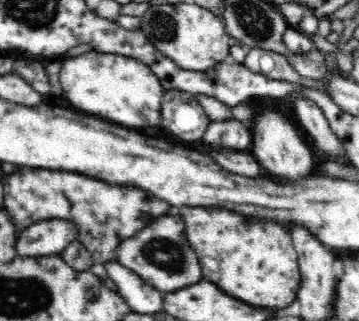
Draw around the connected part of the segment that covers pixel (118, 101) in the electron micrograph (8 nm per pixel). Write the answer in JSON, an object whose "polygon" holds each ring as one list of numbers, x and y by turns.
{"polygon":[[88,51,62,60,59,81,65,98,78,110,118,122,122,126,160,126,161,102,166,90,150,67,135,58]]}

